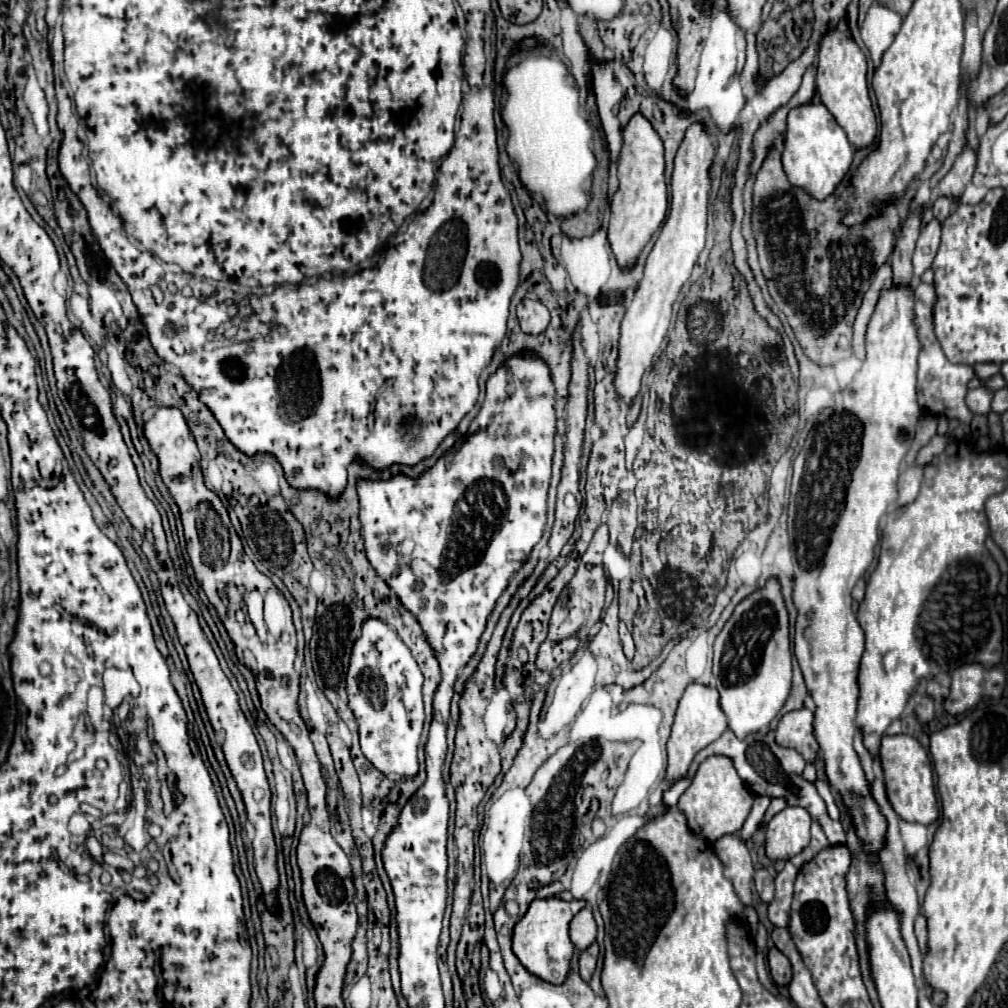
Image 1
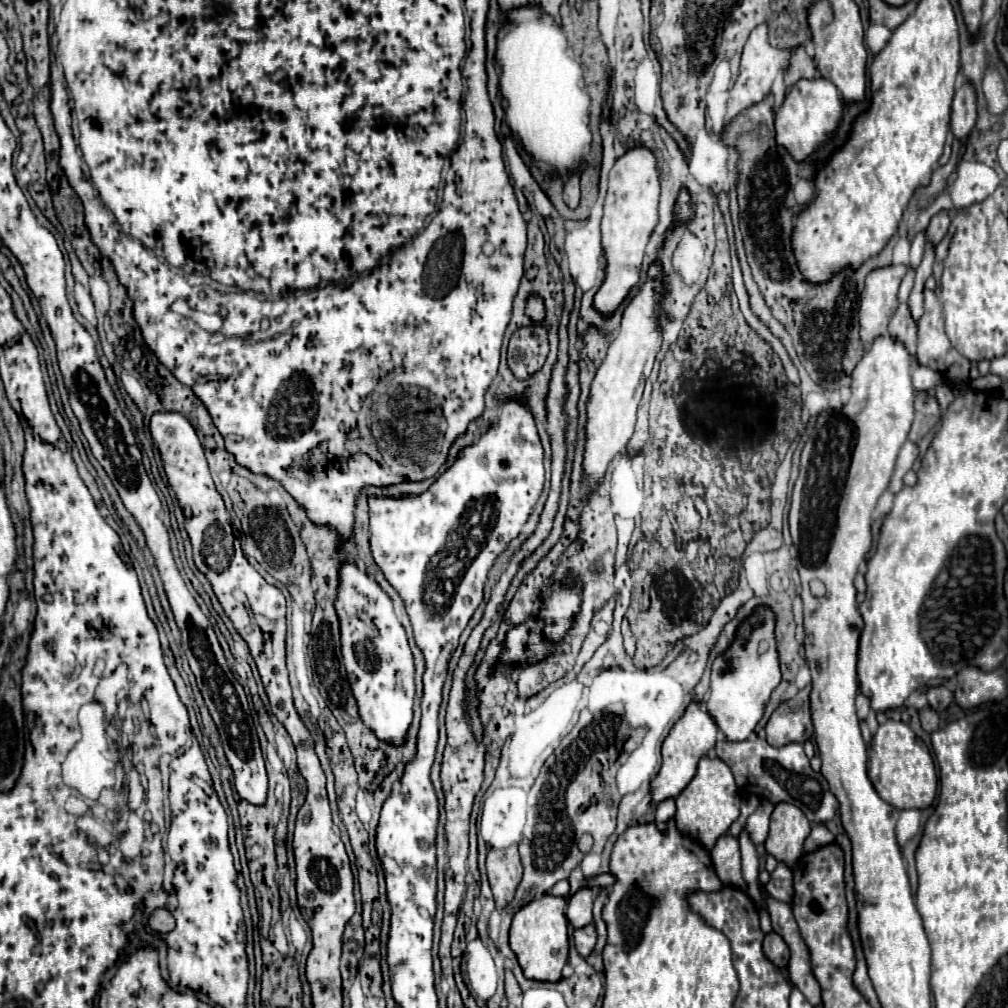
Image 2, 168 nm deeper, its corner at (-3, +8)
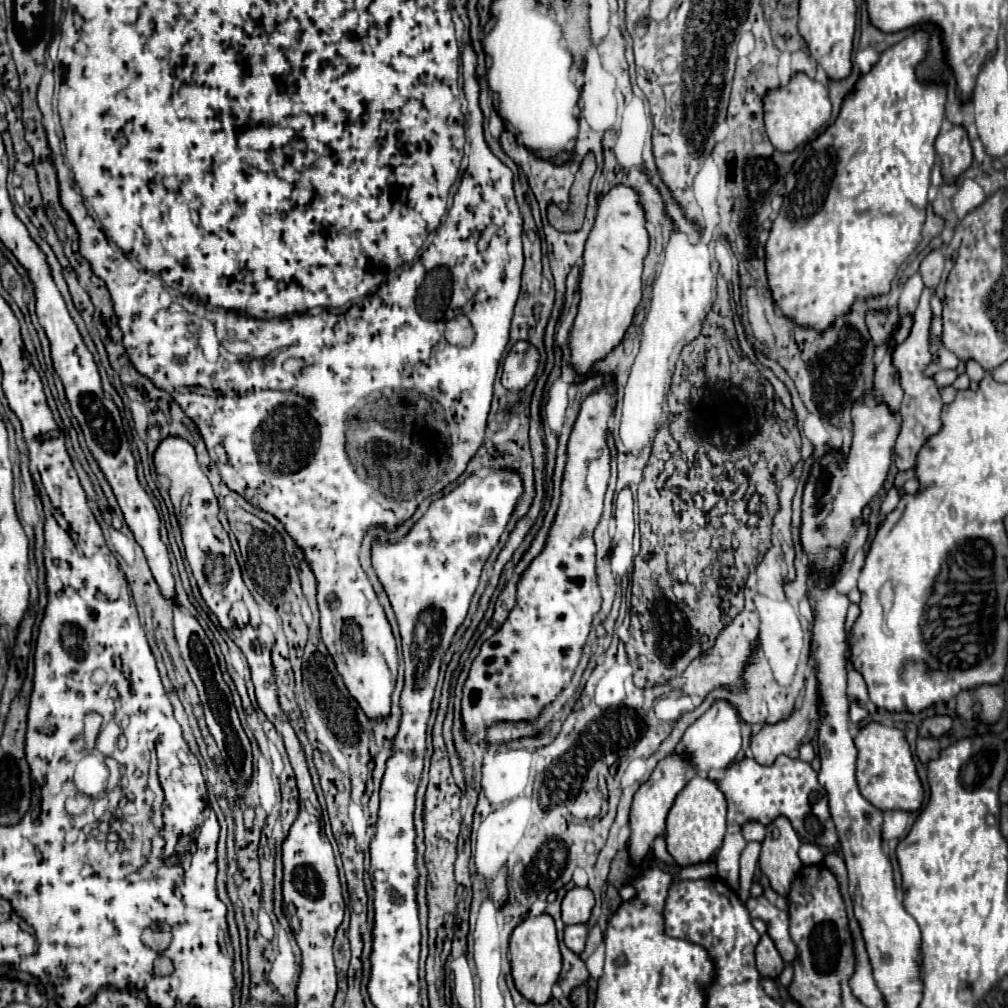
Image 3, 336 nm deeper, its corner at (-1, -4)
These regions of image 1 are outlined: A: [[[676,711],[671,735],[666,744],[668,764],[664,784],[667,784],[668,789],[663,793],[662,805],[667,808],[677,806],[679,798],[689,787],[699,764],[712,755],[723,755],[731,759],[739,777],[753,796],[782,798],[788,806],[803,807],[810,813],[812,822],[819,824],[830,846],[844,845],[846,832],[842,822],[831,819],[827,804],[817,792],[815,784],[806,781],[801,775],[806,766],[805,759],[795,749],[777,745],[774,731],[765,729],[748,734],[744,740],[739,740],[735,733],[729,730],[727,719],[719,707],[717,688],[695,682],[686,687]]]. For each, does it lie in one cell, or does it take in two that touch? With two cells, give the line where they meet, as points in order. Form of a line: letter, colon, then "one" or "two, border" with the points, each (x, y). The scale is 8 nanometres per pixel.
A: two, border (727, 728), (695, 755), (688, 773), (676, 780), (668, 788)

